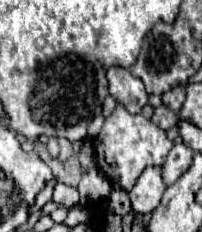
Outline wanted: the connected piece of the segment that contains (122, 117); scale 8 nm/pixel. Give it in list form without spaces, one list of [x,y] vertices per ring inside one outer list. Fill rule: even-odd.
[[[117,103],[115,111],[105,119],[99,135],[93,139],[97,167],[105,171],[105,175],[113,183],[119,183],[123,191],[131,191],[137,177],[143,173],[147,165],[163,165],[171,147],[173,143],[167,139],[163,129],[153,125],[143,115],[131,115],[121,103]]]

